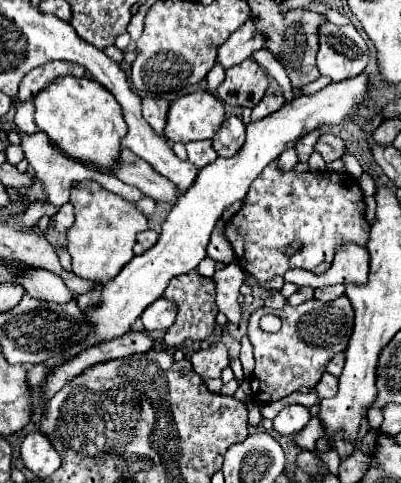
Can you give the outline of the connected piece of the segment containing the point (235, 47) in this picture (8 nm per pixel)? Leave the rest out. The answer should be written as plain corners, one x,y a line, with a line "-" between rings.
248,19
248,23
244,23
244,27
234,31
228,37
228,41
218,49
218,63
222,63
226,69
238,65
244,59
248,59
254,51
264,49
264,41
266,41
264,35
256,31
254,21

